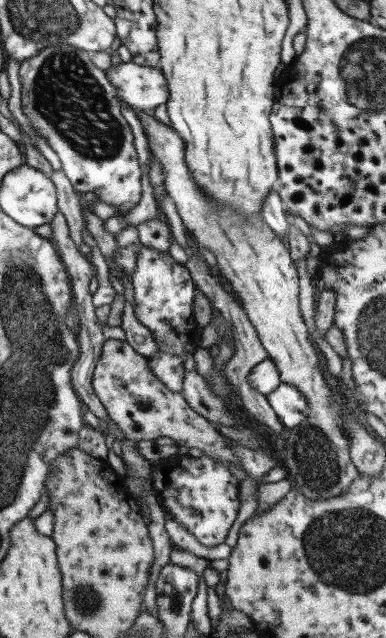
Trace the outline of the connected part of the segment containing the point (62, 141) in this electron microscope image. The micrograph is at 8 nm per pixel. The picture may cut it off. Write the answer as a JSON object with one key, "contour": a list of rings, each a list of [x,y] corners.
{"contour":[[[49,45],[20,64],[23,112],[36,132],[58,154],[61,169],[78,193],[94,192],[101,201],[117,207],[118,216],[127,215],[141,199],[143,172],[137,159],[134,134],[121,112],[121,101],[105,71],[93,65],[85,50],[73,45]]]}

